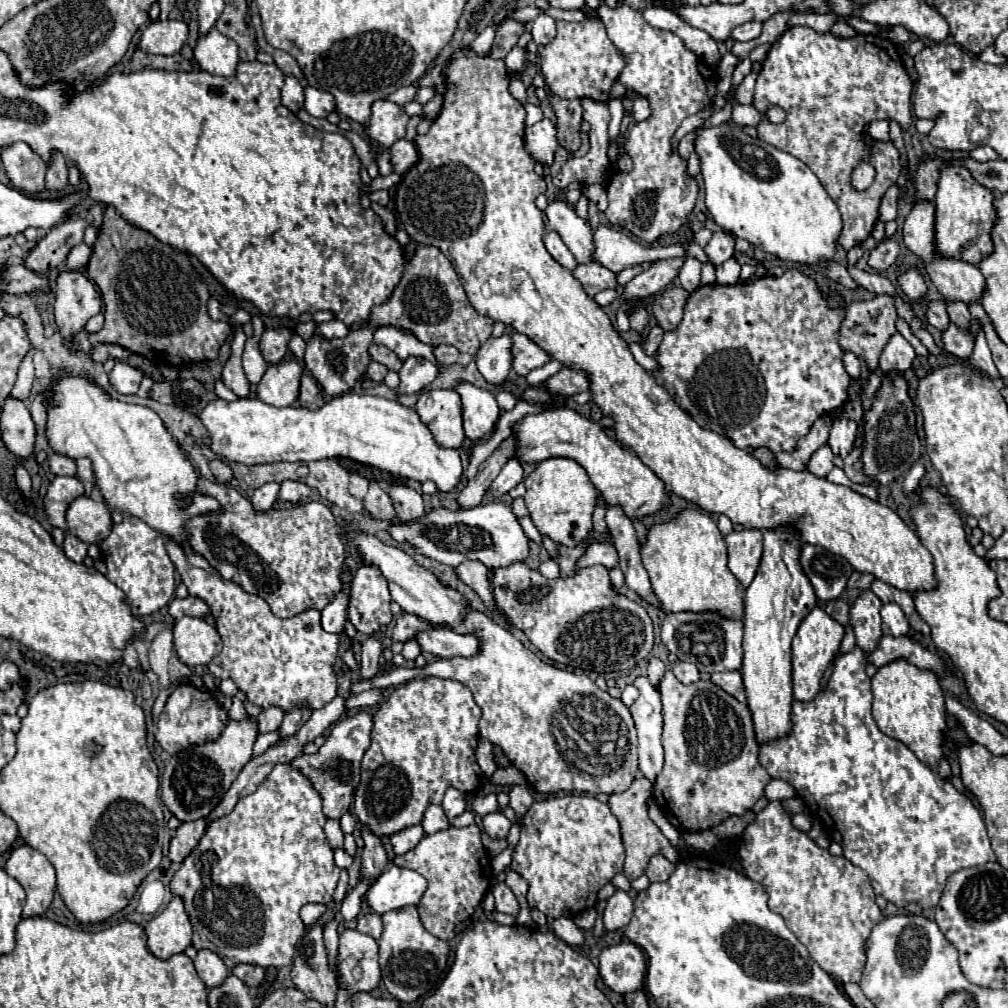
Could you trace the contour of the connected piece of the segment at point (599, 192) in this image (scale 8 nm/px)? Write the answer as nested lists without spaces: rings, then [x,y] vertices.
[[[586,186],[586,188],[582,188],[582,192],[588,196],[588,200],[590,200],[592,204],[598,206],[600,212],[606,210],[608,202],[606,202],[606,190],[604,190],[602,186]]]

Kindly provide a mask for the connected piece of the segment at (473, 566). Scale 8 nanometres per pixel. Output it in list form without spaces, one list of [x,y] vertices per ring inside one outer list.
[[[462,562],[458,568],[456,568],[456,576],[466,584],[470,586],[486,604],[490,604],[490,610],[498,610],[494,606],[494,596],[492,596],[492,586],[488,582],[488,570],[486,566],[482,566],[480,562]]]

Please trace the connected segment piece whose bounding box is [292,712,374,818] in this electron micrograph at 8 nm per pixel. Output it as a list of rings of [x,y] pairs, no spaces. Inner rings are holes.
[[[358,712],[354,716],[348,716],[346,720],[340,720],[332,726],[326,744],[320,748],[316,756],[304,754],[302,758],[296,758],[292,762],[292,766],[298,766],[298,770],[302,770],[310,778],[310,782],[314,782],[314,788],[322,794],[324,814],[328,818],[340,818],[344,812],[348,812],[354,800],[354,790],[360,782],[360,762],[370,746],[372,726],[374,716],[370,712]]]

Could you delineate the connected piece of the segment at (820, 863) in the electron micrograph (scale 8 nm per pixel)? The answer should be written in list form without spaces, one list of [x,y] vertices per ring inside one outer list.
[[[768,802],[768,806],[760,814],[756,814],[756,820],[742,834],[738,856],[742,860],[744,874],[764,884],[770,896],[770,910],[778,912],[786,920],[788,928],[808,948],[810,956],[818,962],[818,966],[842,984],[858,982],[862,966],[866,962],[862,946],[870,936],[870,926],[884,918],[876,904],[876,894],[866,872],[856,868],[850,860],[842,856],[836,858],[828,850],[818,848],[806,832],[800,832],[790,824],[790,816],[782,810],[780,802]]]

